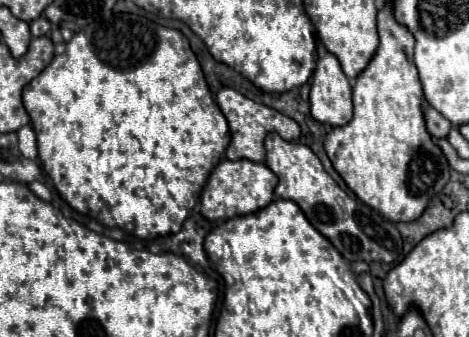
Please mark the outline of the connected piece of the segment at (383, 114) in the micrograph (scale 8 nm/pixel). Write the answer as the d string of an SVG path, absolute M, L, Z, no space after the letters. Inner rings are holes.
M392 5L382 7L378 13L378 35L378 51L374 53L370 65L358 75L354 85L354 117L348 125L334 127L332 133L328 133L324 149L338 175L362 203L370 205L394 223L408 223L420 219L420 215L424 215L424 211L428 209L432 197L444 189L450 179L450 167L440 147L432 141L430 133L424 127L420 109L422 85L418 69L414 65L414 37L406 27L394 21Z

